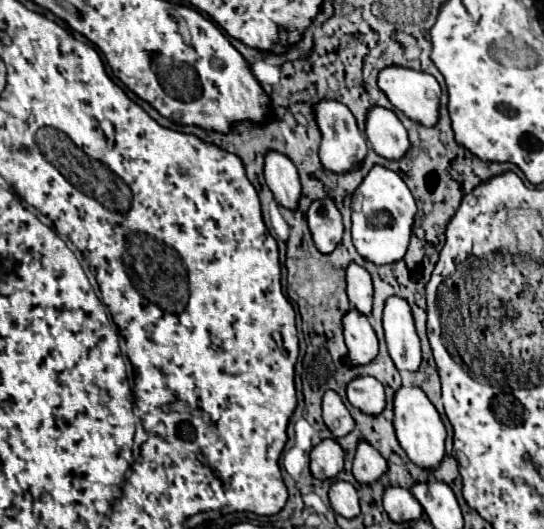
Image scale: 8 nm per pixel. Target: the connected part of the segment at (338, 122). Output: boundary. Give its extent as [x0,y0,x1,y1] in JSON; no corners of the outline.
[314,100,368,174]

